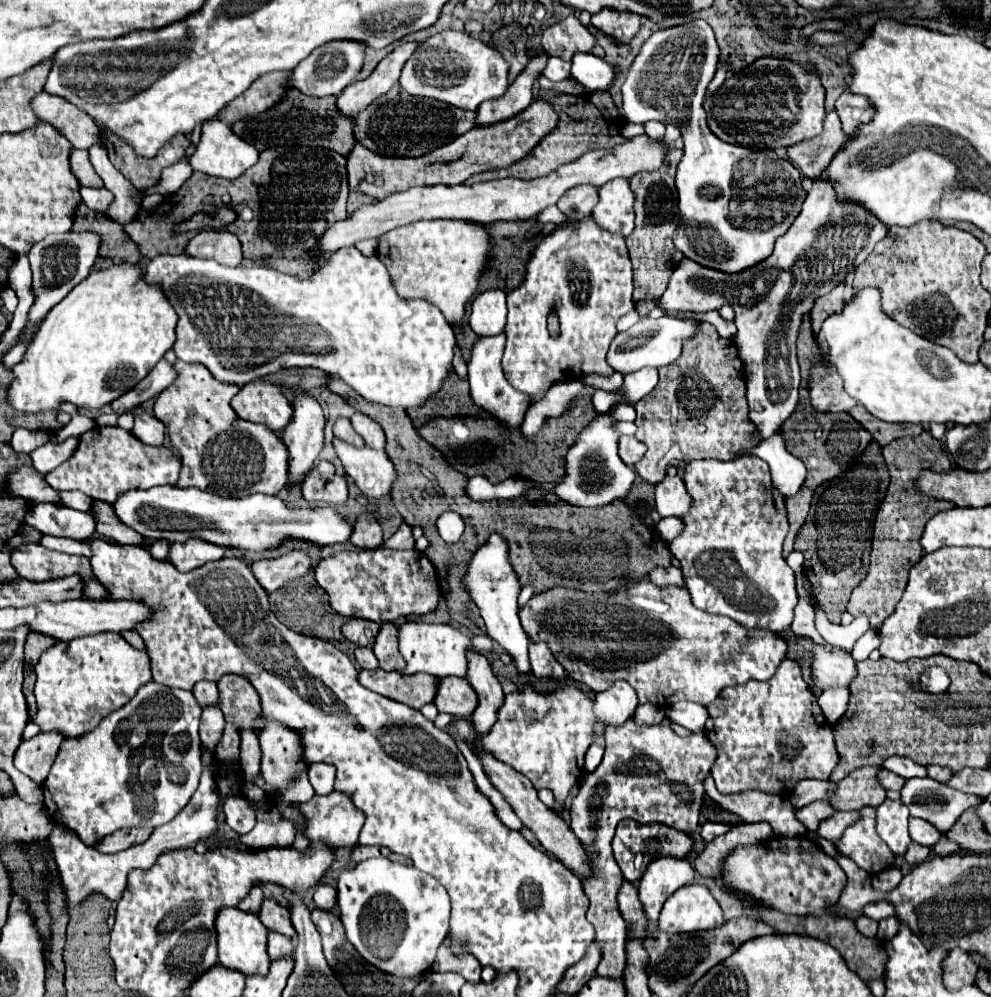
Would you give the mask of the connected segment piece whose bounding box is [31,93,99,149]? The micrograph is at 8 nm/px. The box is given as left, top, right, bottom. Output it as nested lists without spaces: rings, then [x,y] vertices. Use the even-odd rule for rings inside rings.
[[[39,93],[31,105],[37,117],[57,127],[73,143],[75,149],[89,149],[99,139],[99,127],[93,123],[93,119],[89,119],[85,111],[67,99]]]

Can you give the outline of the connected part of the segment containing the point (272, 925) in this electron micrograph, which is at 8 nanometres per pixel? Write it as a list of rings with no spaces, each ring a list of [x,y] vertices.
[[[265,899],[265,903],[261,903],[259,919],[261,919],[261,923],[263,923],[267,929],[273,929],[273,931],[277,931],[277,933],[283,933],[283,935],[287,935],[289,939],[295,937],[295,931],[293,931],[293,925],[291,925],[287,907],[279,905],[277,901]]]

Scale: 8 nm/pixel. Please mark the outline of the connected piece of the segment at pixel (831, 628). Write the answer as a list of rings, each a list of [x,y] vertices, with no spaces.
[[[815,607],[815,625],[821,637],[829,645],[839,647],[843,651],[853,651],[855,641],[869,629],[869,621],[865,619],[865,615],[859,615],[849,627],[841,627],[841,625],[831,625],[823,615],[823,611],[819,611],[817,607]]]

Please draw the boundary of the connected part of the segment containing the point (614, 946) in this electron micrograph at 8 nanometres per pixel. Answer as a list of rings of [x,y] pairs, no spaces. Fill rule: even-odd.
[[[633,715],[627,723],[621,727],[605,727],[605,755],[601,765],[587,775],[585,783],[581,785],[577,797],[571,803],[571,829],[577,835],[577,839],[583,843],[587,851],[587,861],[593,867],[593,877],[583,879],[583,889],[585,895],[589,897],[589,909],[587,909],[587,919],[595,927],[597,937],[595,941],[601,945],[603,959],[597,967],[597,975],[603,977],[613,977],[619,979],[623,977],[625,969],[625,935],[627,935],[627,925],[621,919],[621,913],[617,909],[617,891],[623,883],[623,875],[613,859],[611,839],[615,833],[615,827],[621,819],[635,819],[637,823],[663,823],[667,827],[691,833],[697,829],[699,813],[703,807],[703,797],[705,797],[705,775],[711,773],[711,767],[717,759],[715,747],[711,747],[709,739],[705,733],[693,733],[691,737],[679,737],[667,723],[659,725],[635,725]]]

